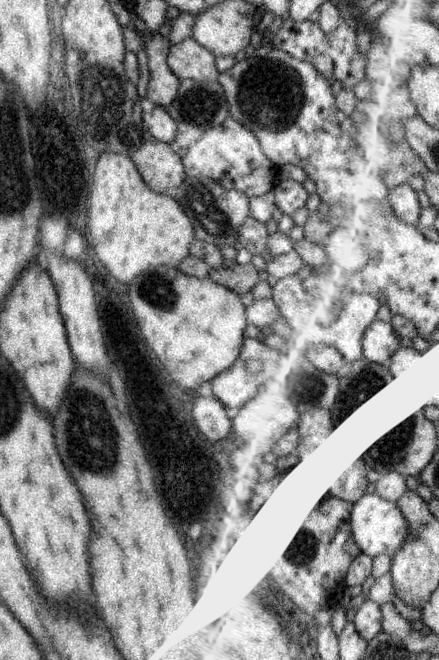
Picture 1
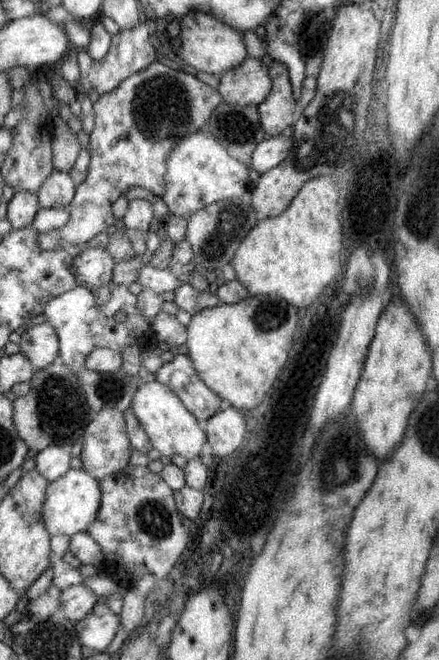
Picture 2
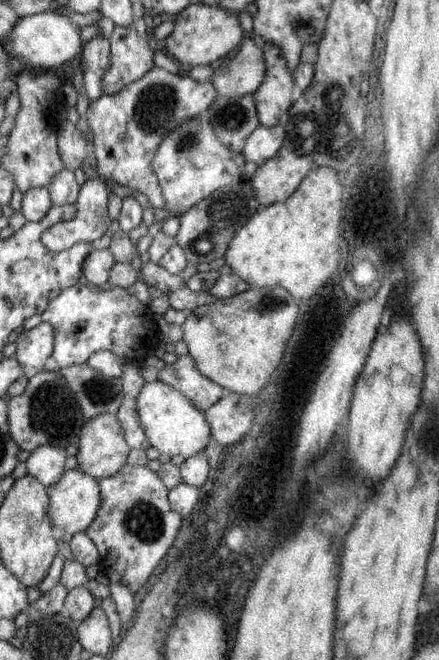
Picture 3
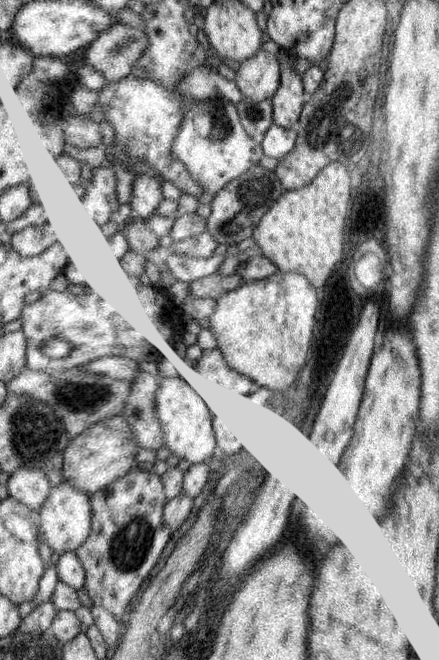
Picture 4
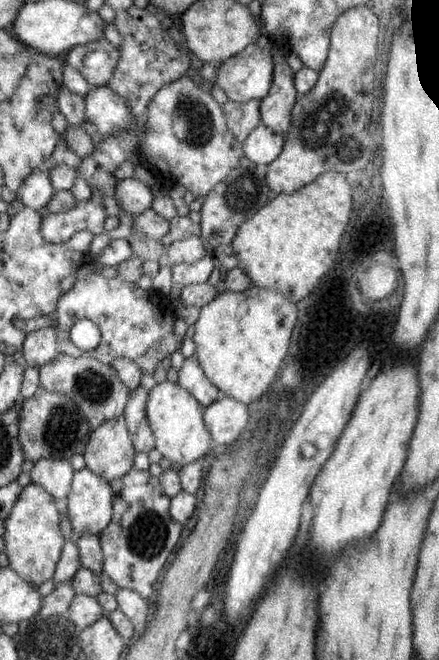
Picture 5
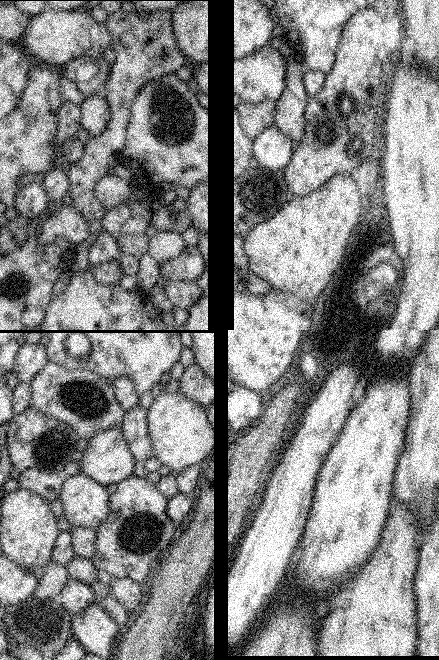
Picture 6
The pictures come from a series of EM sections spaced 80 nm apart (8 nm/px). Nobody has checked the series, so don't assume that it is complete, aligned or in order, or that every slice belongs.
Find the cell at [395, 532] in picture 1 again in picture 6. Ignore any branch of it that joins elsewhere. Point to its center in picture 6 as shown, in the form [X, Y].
[85, 504]

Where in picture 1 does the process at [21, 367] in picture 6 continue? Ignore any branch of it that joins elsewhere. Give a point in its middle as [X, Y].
[378, 341]

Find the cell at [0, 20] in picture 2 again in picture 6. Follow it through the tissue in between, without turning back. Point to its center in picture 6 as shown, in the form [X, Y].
[7, 21]

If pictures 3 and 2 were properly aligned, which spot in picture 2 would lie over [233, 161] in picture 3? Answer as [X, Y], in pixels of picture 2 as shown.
[240, 168]

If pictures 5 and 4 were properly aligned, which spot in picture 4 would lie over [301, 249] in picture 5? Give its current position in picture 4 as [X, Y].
[315, 237]

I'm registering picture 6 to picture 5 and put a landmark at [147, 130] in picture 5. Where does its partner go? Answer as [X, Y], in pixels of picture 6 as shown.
[132, 132]

